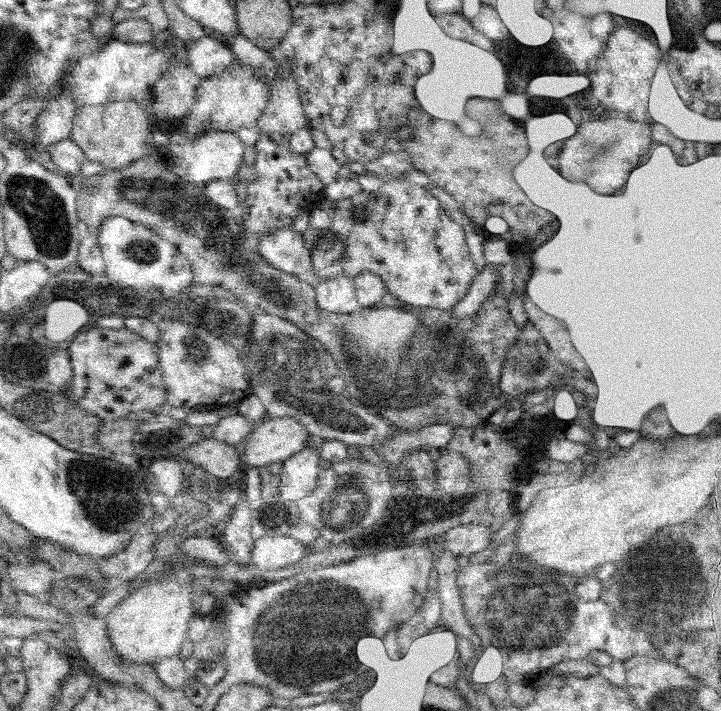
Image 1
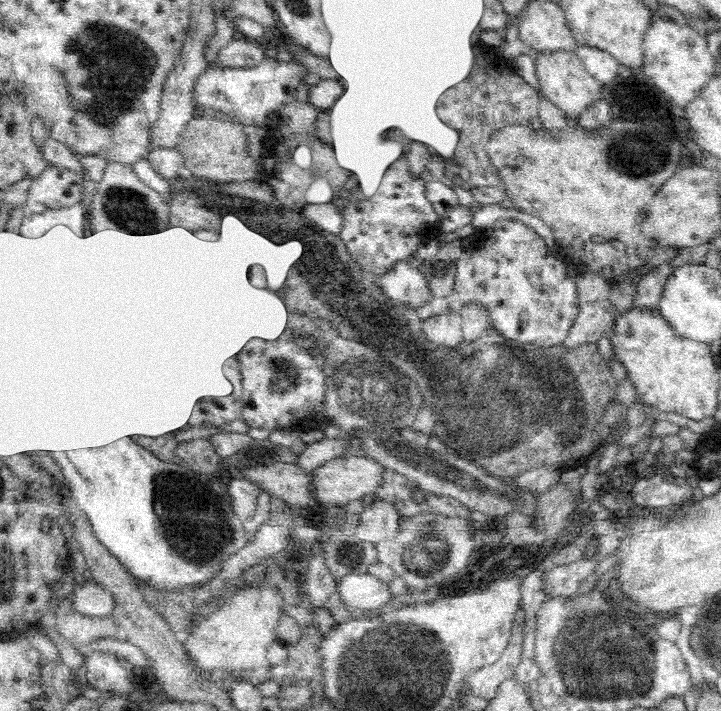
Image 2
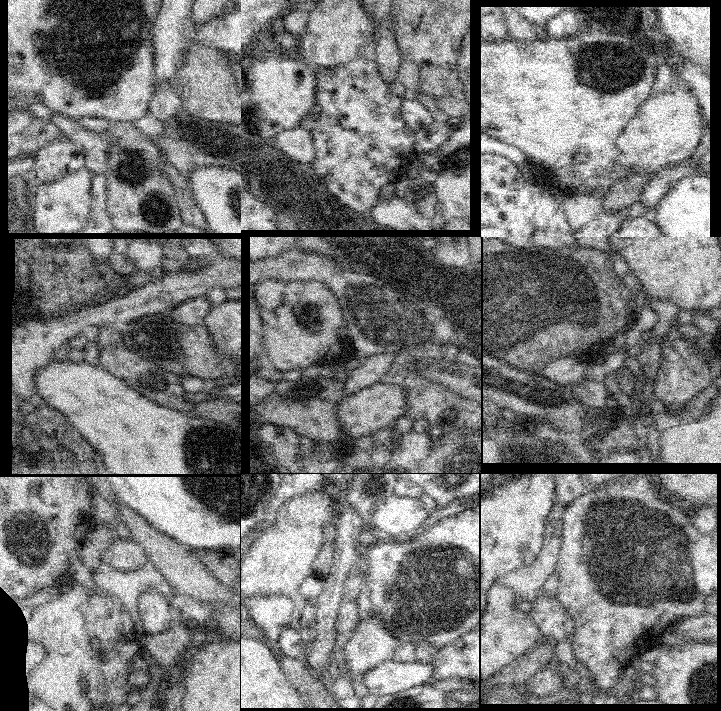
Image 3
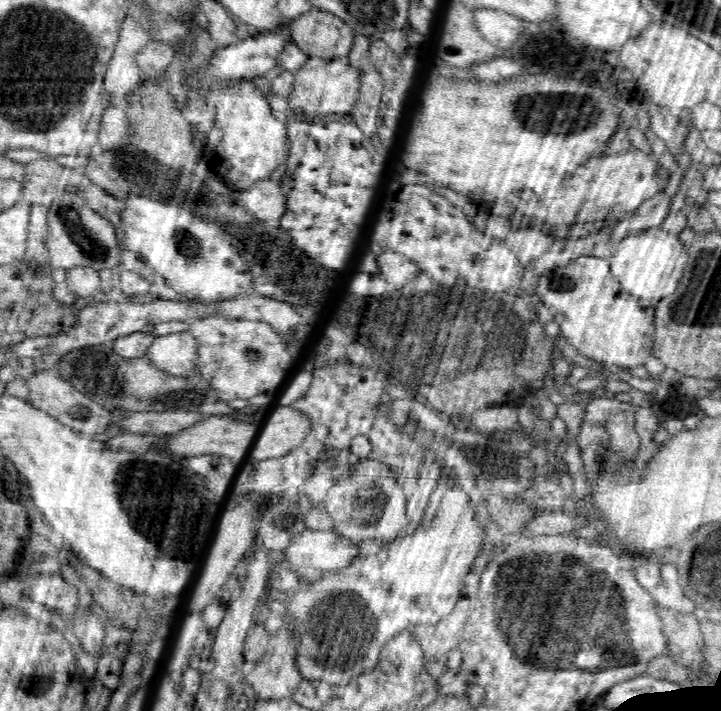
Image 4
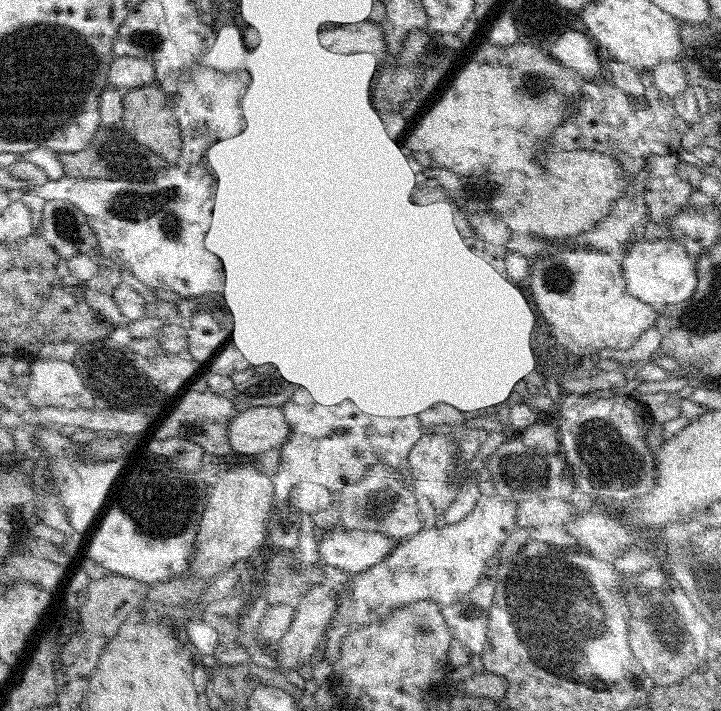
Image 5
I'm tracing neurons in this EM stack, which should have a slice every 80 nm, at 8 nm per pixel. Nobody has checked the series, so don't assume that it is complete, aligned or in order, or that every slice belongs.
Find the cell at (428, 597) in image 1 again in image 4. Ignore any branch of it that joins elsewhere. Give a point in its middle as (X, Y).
(436, 641)

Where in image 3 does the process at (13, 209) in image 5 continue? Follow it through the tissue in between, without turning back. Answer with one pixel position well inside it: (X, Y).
(62, 208)

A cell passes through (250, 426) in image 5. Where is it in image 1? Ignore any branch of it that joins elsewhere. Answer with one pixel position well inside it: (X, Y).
(275, 440)

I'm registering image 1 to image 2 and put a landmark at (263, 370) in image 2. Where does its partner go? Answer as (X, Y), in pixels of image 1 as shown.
(175, 347)

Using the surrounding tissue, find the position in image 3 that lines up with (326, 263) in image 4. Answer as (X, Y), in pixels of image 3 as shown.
(344, 205)

